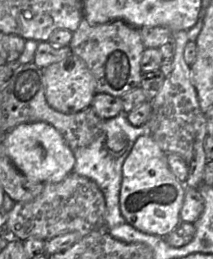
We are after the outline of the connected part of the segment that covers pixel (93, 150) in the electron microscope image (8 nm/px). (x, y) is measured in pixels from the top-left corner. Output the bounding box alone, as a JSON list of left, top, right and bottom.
[72,113,149,230]

